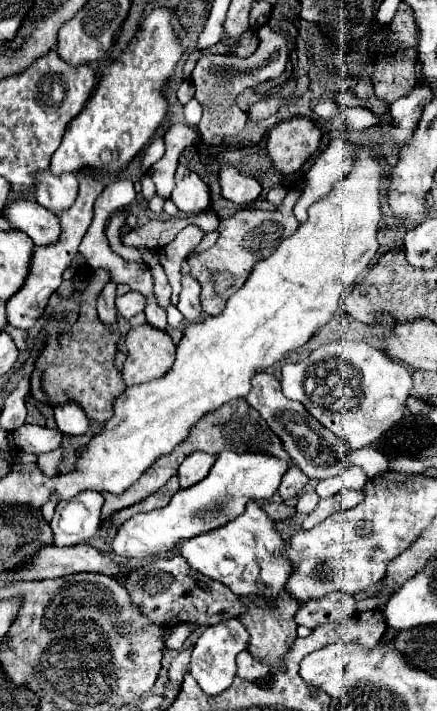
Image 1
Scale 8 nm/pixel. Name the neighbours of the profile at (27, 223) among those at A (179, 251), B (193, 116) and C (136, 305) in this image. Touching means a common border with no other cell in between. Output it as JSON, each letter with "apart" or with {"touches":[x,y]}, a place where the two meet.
{"A":"apart","B":"apart","C":"apart"}

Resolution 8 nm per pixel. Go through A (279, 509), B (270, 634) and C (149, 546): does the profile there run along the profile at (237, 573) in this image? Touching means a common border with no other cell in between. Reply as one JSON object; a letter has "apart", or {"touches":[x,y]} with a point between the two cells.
{"A":{"touches":[266,512]},"B":{"touches":[264,603]},"C":{"touches":[220,526]}}

